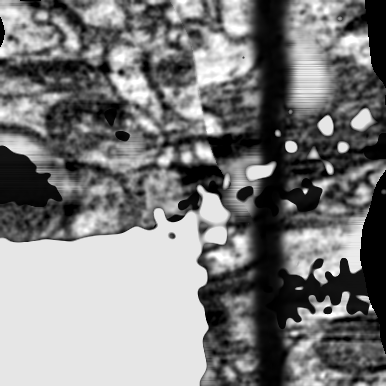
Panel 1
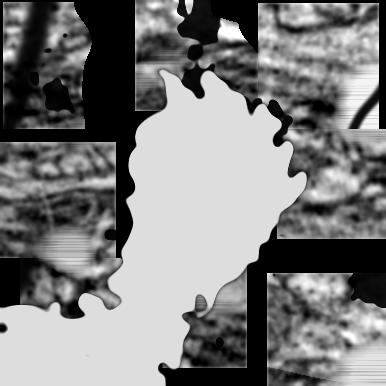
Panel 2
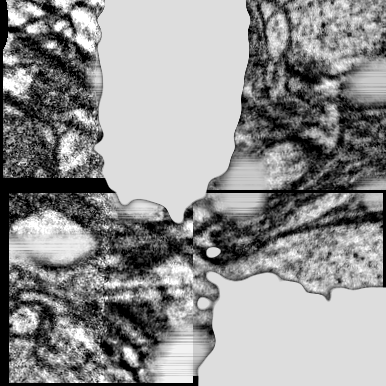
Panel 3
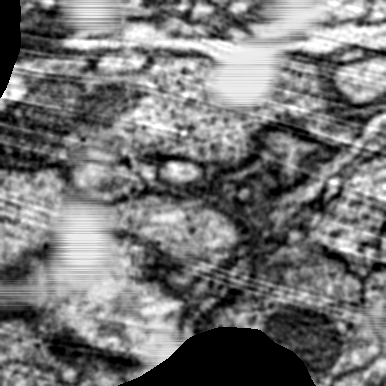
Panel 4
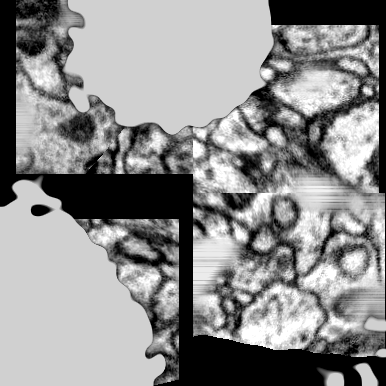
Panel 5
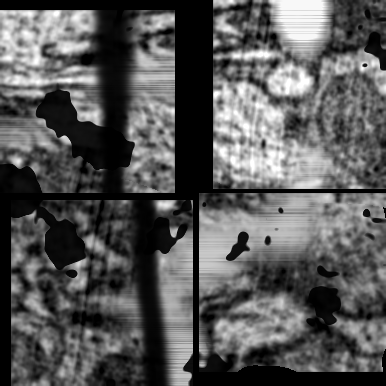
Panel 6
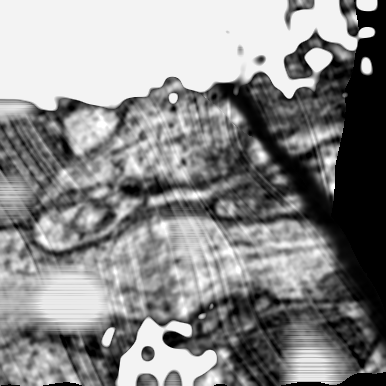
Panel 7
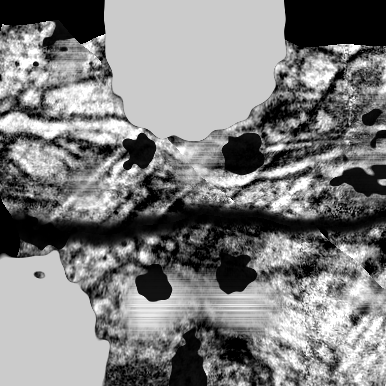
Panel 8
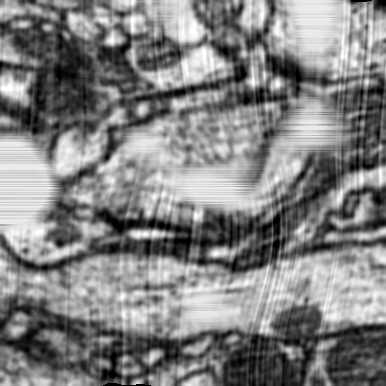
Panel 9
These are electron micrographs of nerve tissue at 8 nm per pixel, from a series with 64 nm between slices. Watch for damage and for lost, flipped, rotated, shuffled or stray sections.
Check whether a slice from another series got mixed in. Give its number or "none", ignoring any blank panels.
5

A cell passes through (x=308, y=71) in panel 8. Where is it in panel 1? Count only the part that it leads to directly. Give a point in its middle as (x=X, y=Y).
(x=188, y=5)

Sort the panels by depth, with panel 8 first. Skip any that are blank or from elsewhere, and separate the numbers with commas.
8, 4, 6, 2, 7, 9, 3, 1

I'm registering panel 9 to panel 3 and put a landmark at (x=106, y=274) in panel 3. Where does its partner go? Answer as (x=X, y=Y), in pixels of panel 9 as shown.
(x=89, y=281)

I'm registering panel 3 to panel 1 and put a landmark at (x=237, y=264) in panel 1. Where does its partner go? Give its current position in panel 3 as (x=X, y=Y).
(x=186, y=245)

